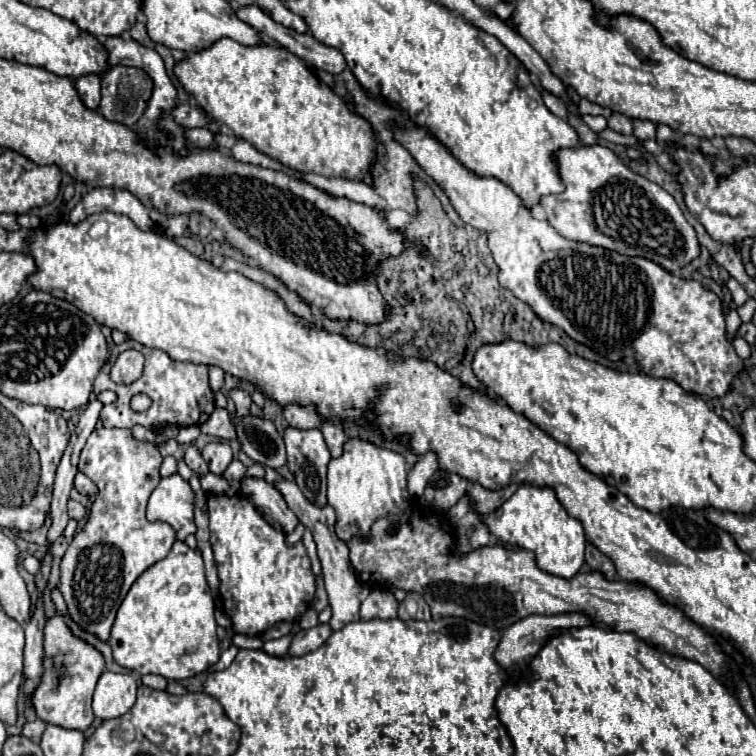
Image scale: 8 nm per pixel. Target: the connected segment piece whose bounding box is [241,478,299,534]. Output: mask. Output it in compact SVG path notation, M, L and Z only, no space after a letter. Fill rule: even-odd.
M243 478L241 486L243 486L241 494L245 496L249 492L249 500L255 504L255 508L259 512L263 512L267 522L273 522L273 526L285 534L289 534L297 528L297 524L299 524L297 516L289 510L287 502L273 488L273 484L265 482L263 478Z

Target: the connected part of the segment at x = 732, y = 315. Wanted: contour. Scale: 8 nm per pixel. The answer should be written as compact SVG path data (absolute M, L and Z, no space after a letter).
M730 310L729 314L726 317L726 330L727 330L727 339L729 342L733 340L738 331L742 321L736 310Z

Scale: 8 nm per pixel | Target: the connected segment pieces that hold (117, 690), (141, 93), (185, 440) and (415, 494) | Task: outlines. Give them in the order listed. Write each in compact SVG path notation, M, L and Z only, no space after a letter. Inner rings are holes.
M103 672L95 694L93 694L93 712L101 720L111 720L127 714L137 700L137 682L131 674Z
M113 66L101 78L101 106L99 112L125 126L137 122L137 114L143 114L151 98L153 82L139 68Z
M184 426L179 429L178 435L175 440L180 444L191 444L201 434L200 426Z
M428 452L425 458L421 458L411 470L409 470L409 494L413 498L419 498L429 482L429 478L438 470L439 463L434 452Z

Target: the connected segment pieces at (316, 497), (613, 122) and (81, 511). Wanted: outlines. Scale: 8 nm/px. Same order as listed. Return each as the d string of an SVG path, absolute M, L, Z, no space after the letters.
M287 428L283 434L287 446L287 466L295 476L303 496L315 506L327 506L327 464L331 454L319 428Z
M613 112L609 116L609 128L619 132L619 134L625 134L625 136L631 136L631 132L633 132L631 120L627 116L623 116L623 114L617 114L617 112Z
M71 500L71 502L67 504L67 508L69 508L69 516L71 516L73 520L77 520L77 522L87 516L87 508L85 508L81 502L77 502L77 500Z

